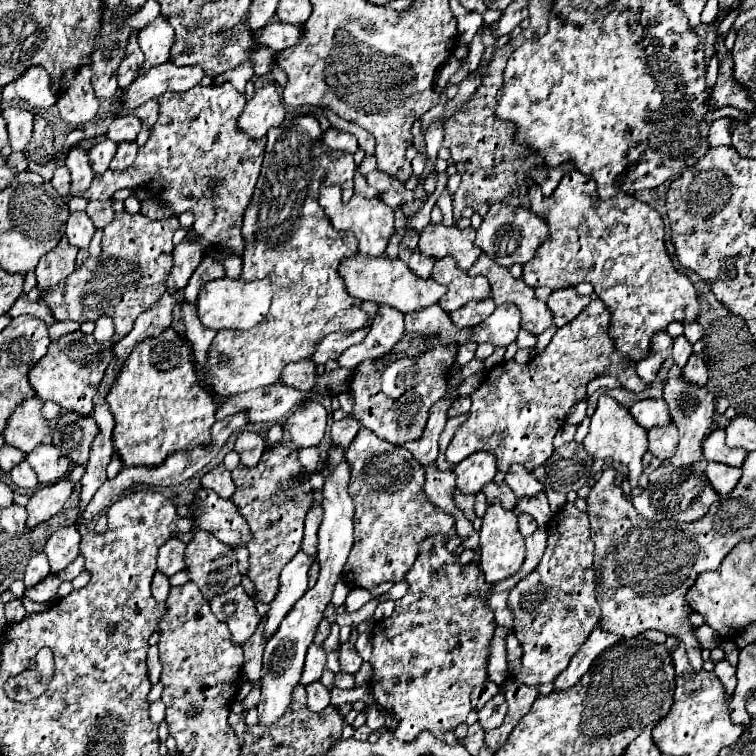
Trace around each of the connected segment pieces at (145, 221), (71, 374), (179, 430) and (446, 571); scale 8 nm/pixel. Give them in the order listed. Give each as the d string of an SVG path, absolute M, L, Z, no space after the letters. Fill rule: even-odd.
M125 210L117 212L103 228L101 254L97 258L87 258L69 278L61 280L61 284L43 290L43 302L59 322L75 320L81 324L111 316L115 327L113 340L119 342L131 332L137 316L157 304L167 290L165 278L169 276L173 260L173 234L177 228L179 220L175 216L151 220L143 214L129 214Z
M77 330L49 344L47 354L29 370L29 384L41 400L51 400L67 412L89 416L93 412L93 398L97 396L99 384L111 358L111 350L101 350L91 334Z
M173 328L143 340L125 360L109 392L109 406L115 418L113 442L125 466L157 466L169 452L189 442L207 444L215 422L215 398L197 380L193 348Z
M431 536L419 544L419 554L415 564L407 572L407 594L401 600L395 600L395 612L389 618L375 622L371 630L371 644L373 644L373 678L371 690L375 702L385 708L387 712L401 718L395 738L409 742L419 732L431 730L439 740L447 730L457 728L465 722L467 714L471 712L471 690L477 684L487 680L487 656L489 656L489 642L493 638L493 610L485 604L483 596L489 592L493 584L485 582L483 572L475 564L461 564L459 556L445 548L447 536Z

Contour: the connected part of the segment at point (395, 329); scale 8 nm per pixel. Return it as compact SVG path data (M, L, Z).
M379 306L367 338L361 344L345 350L337 358L337 362L343 368L355 368L365 358L381 358L391 352L391 348L401 340L401 336L403 314L391 306Z

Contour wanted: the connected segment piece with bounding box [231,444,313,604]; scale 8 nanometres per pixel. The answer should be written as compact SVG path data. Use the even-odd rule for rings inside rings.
M287 444L269 448L257 468L245 468L239 464L231 474L237 486L231 502L237 506L251 530L251 540L247 542L251 554L249 578L255 582L259 602L269 604L275 598L283 566L301 550L303 522L313 506L313 486L309 484L307 470L297 458L297 448Z

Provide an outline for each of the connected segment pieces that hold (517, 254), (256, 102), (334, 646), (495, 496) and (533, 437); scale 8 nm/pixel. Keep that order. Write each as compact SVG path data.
M497 202L483 216L483 222L477 230L475 244L497 264L511 268L513 264L527 264L527 260L533 258L533 254L547 240L547 236L549 236L549 226L545 220L541 220L539 214L531 212L529 208L521 208L521 206L515 208Z
M271 78L255 80L255 96L247 102L239 116L239 128L251 138L263 138L269 128L281 126L285 120L285 106L277 84Z
M333 624L331 634L329 634L327 640L323 642L323 648L325 648L327 652L335 652L335 650L339 650L339 646L341 646L341 642L339 642L339 625Z
M489 482L489 484L483 488L483 494L487 496L487 502L489 502L489 504L499 502L499 504L503 504L503 508L507 508L507 510L515 510L517 498L515 498L513 490L511 490L505 482L501 482L501 484Z
M593 298L585 312L573 324L559 328L549 346L533 360L525 364L509 360L489 370L481 388L471 396L473 406L445 452L447 460L459 464L469 454L487 450L495 454L501 472L507 472L511 464L525 464L525 468L535 470L553 454L555 434L563 428L569 408L587 400L587 384L593 378L613 374L621 384L627 384L627 390L641 392L647 388L635 370L635 362L613 348L607 330L609 310L599 298Z

